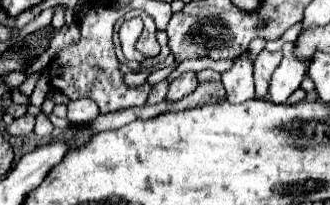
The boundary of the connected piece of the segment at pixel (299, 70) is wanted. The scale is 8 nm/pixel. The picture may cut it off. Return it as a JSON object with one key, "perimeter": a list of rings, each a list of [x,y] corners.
{"perimeter":[[[296,41],[284,43],[282,63],[276,67],[276,71],[270,77],[268,97],[272,103],[286,103],[288,97],[300,87],[306,75],[306,61],[296,57],[294,47]]]}

